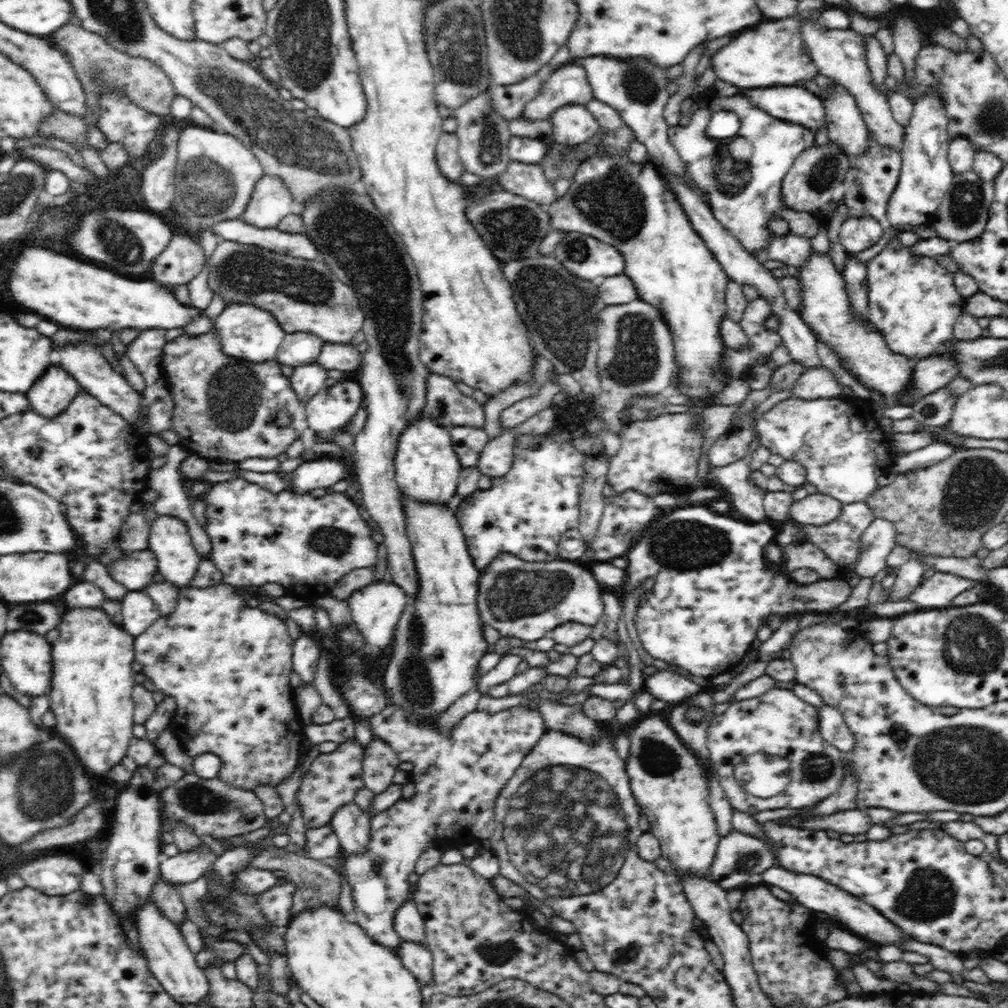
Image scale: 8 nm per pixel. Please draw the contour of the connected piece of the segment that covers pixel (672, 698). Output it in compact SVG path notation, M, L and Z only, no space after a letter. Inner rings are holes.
M660 670L646 680L646 691L652 694L654 699L674 704L674 702L682 702L688 696L694 696L704 690L680 674Z

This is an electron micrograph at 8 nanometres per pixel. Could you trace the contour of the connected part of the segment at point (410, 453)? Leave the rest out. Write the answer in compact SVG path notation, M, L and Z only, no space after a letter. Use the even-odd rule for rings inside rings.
M422 414L420 418L412 418L408 428L398 436L395 473L400 493L404 497L418 503L436 502L436 505L448 505L452 496L457 494L461 462L449 436L449 427L438 426L426 414Z

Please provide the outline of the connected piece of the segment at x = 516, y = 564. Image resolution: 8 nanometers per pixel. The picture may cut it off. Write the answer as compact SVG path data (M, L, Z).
M503 554L486 567L479 577L477 607L479 618L483 623L496 629L504 637L520 638L528 642L540 640L552 630L568 622L576 622L594 627L604 613L602 594L604 586L597 581L593 567L574 564L570 561L554 560L553 562L525 562L510 554Z

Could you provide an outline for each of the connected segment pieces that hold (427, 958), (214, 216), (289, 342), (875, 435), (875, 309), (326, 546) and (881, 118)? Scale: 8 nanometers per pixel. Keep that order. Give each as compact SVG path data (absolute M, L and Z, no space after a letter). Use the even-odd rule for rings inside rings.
M401 940L396 953L402 960L404 968L408 969L418 979L418 983L422 987L426 985L434 986L433 954L426 946Z
M196 125L186 127L181 131L177 145L179 152L174 174L175 192L172 209L181 214L193 226L212 226L216 222L243 216L256 182L262 178L262 174L265 174L263 166L254 153L236 137L216 133L212 128Z
M311 332L286 333L275 360L279 365L292 366L292 368L314 363L324 343L326 342Z
M791 396L764 412L755 422L755 432L761 446L768 448L771 453L778 454L785 460L799 462L805 468L805 482L815 486L818 493L836 499L843 506L865 502L878 489L878 478L890 470L894 458L893 449L884 443L884 434L874 421L874 415L868 412L868 407L868 404L859 403L859 400L854 405L853 401L847 402L841 397L806 400Z
M898 234L891 236L886 246L865 265L868 276L867 317L873 327L880 331L894 354L918 361L935 354L945 342L954 339L953 326L962 313L962 304L965 302L965 297L955 288L954 273L944 268L936 259L914 255L900 243Z
M238 478L230 480L229 482L214 483L204 500L208 520L204 529L208 533L212 544L210 560L222 573L223 582L236 588L242 586L243 589L243 587L248 586L263 586L264 584L278 583L285 588L286 594L290 597L298 596L312 600L316 595L320 596L321 594L328 593L331 586L336 584L340 578L346 576L348 572L352 572L352 570L356 570L356 568L376 567L379 561L377 552L378 545L372 539L371 528L366 521L362 520L362 516L360 516L360 512L358 512L357 504L351 500L349 494L332 493L327 494L323 498L314 498L310 494L300 495L292 493L290 490L274 494L257 484Z
M811 18L802 21L800 30L802 32L802 39L804 40L804 47L806 48L806 51L810 53L812 60L814 60L814 65L816 65L818 71L820 71L820 75L832 79L832 81L840 84L854 96L859 109L862 111L863 119L867 124L870 134L875 137L875 140L881 146L901 153L902 146L904 146L904 136L906 134L905 127L901 126L896 122L894 117L892 117L892 111L890 111L887 96L872 85L872 75L870 75L870 71L868 71L866 38L870 38L870 36L863 36L856 33L852 28L837 30L824 29L820 26L818 21L813 21Z

